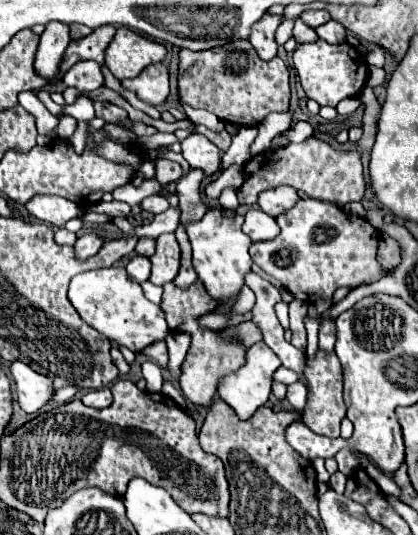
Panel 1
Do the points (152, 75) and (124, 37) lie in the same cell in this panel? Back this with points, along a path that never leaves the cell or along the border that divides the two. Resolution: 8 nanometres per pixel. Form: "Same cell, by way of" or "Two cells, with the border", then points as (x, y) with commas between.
Two cells, with the border (122, 81), (136, 78), (147, 66), (162, 63)

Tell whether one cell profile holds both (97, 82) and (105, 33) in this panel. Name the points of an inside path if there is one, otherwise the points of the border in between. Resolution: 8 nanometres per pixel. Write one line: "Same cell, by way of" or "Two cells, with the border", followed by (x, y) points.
Two cells, with the border (63, 81), (64, 75), (75, 64), (77, 64), (77, 62), (94, 60), (95, 62), (98, 62), (100, 65), (102, 65)

